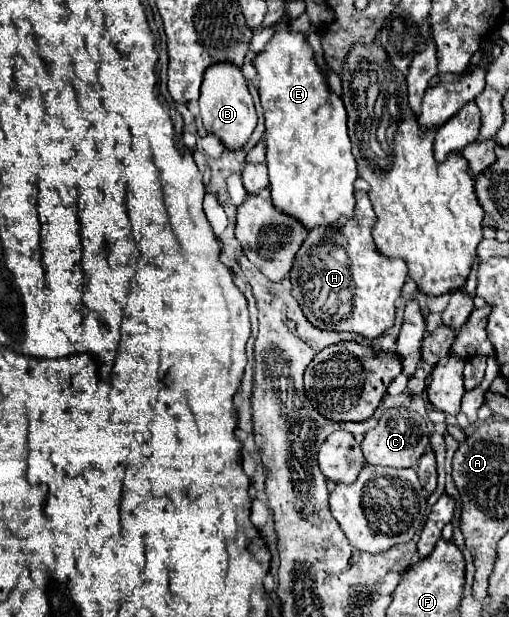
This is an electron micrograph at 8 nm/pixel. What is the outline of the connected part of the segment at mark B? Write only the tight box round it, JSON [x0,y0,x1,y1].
[201,64,257,152]

